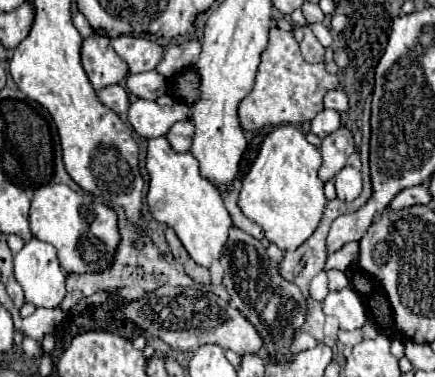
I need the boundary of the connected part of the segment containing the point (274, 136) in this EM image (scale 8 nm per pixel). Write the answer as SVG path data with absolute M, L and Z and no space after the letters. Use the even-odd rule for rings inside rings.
M280 125L266 135L256 161L252 163L248 175L242 179L242 189L238 197L238 205L242 213L248 219L256 221L264 229L266 239L270 243L276 243L284 251L298 249L314 233L314 229L322 219L326 197L324 197L324 183L318 179L320 165L322 165L320 149L306 141L302 129L296 125Z

